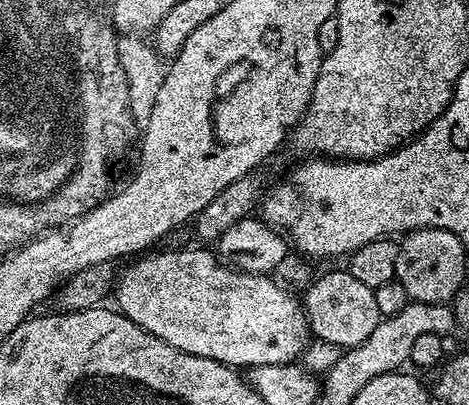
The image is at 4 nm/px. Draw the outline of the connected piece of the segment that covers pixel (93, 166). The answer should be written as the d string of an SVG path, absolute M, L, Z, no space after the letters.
M114 26L102 27L94 33L92 43L86 45L82 53L78 53L82 101L86 116L86 122L82 123L83 142L78 166L53 196L40 200L43 205L58 205L58 221L54 221L57 227L82 217L109 196L112 161L120 158L133 142L137 142L140 135L134 127L134 119L126 109L126 85L118 60L118 39Z

